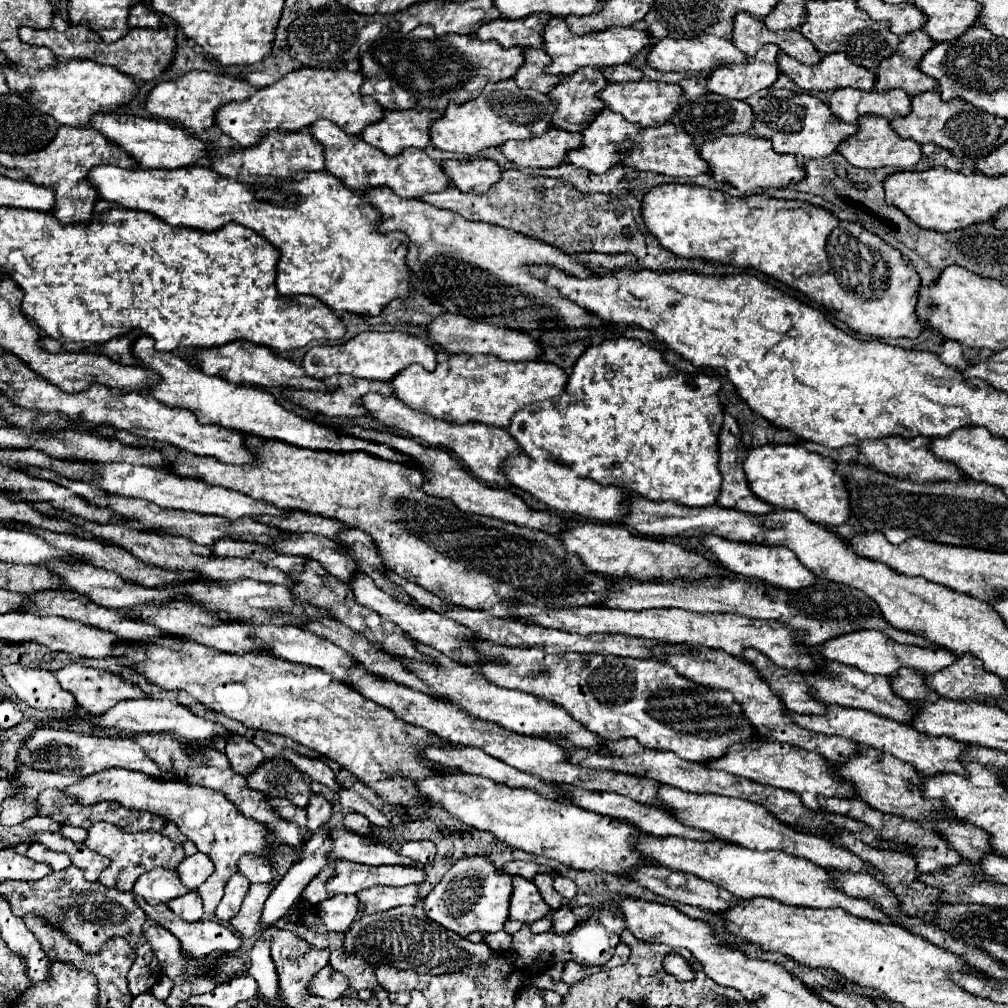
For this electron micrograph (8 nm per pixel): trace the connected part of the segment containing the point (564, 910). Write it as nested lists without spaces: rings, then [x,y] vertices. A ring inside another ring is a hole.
[[[568,906],[558,908],[558,912],[552,912],[552,928],[550,930],[554,934],[566,934],[566,932],[574,930],[574,926],[576,926],[576,918]]]

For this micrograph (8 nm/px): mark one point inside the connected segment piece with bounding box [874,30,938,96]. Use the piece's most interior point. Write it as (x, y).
(899, 71)

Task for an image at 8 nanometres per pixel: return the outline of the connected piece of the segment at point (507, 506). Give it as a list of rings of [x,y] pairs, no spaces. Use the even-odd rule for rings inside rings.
[[[338,426],[338,432],[346,432],[350,436],[358,436],[358,438],[366,438],[378,444],[386,444],[390,448],[396,448],[396,452],[406,454],[426,476],[424,482],[424,492],[430,496],[438,496],[438,498],[446,498],[452,500],[456,504],[456,508],[460,508],[462,512],[474,512],[474,514],[482,514],[482,516],[492,516],[498,520],[506,520],[506,522],[514,522],[518,526],[526,526],[526,528],[534,528],[534,530],[542,530],[548,534],[560,534],[562,532],[562,524],[564,520],[552,512],[536,512],[530,510],[516,494],[512,494],[506,488],[492,488],[480,480],[476,480],[458,460],[454,460],[446,450],[440,448],[430,448],[424,446],[412,438],[406,436],[396,436],[390,432],[380,432],[380,430],[366,430],[360,426]]]

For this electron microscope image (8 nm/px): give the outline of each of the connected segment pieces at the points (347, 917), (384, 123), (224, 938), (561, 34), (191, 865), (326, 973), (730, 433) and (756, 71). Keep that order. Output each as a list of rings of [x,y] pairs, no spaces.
[[[336,894],[322,904],[316,904],[318,920],[332,932],[346,932],[356,918],[358,900],[352,894]]]
[[[386,110],[382,120],[368,124],[360,138],[380,148],[388,156],[394,156],[408,146],[426,148],[430,144],[428,122],[438,116],[442,116],[442,112]]]
[[[136,896],[136,904],[146,912],[146,916],[150,920],[154,920],[160,926],[164,926],[166,930],[170,930],[182,942],[182,950],[188,956],[194,956],[194,958],[206,956],[214,950],[234,952],[242,944],[240,938],[232,930],[228,930],[226,926],[222,926],[218,922],[210,922],[210,920],[184,922],[178,916],[174,916],[166,904],[150,906],[140,896]]]
[[[550,18],[544,28],[542,36],[542,48],[550,56],[550,64],[546,66],[546,72],[550,74],[572,74],[576,68],[582,66],[616,66],[630,62],[636,52],[640,52],[644,46],[654,44],[644,30],[636,28],[606,28],[602,32],[590,32],[576,36],[568,30],[564,20],[560,18]]]
[[[192,854],[192,856],[186,856],[180,866],[176,868],[182,884],[188,888],[188,890],[196,890],[214,870],[214,864],[210,862],[210,858],[206,854]]]
[[[324,966],[318,974],[314,974],[314,978],[308,984],[308,992],[312,996],[322,996],[322,998],[338,998],[344,994],[344,990],[348,988],[346,978],[340,972],[334,972],[334,968]]]
[[[724,412],[724,424],[718,436],[718,454],[720,454],[720,474],[722,474],[722,488],[718,494],[718,504],[724,508],[742,510],[748,514],[766,514],[774,508],[754,494],[746,484],[746,476],[742,470],[742,460],[746,458],[746,448],[742,446],[738,422]]]
[[[764,44],[752,60],[716,68],[708,76],[708,90],[726,98],[746,100],[750,94],[772,86],[778,78],[778,52],[780,48],[776,44]]]

